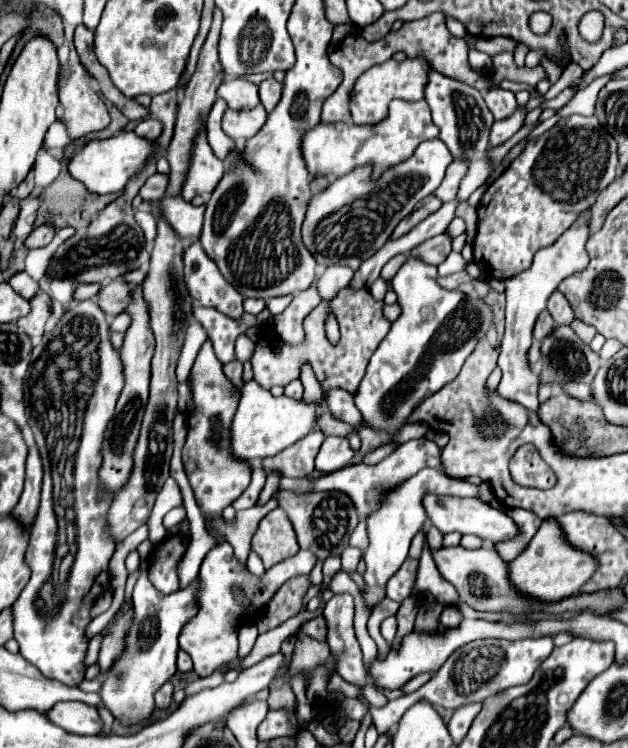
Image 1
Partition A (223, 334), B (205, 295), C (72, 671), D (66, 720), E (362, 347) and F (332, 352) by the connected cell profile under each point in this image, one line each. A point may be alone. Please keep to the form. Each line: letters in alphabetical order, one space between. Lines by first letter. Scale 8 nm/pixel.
A
B
C
D
E F

